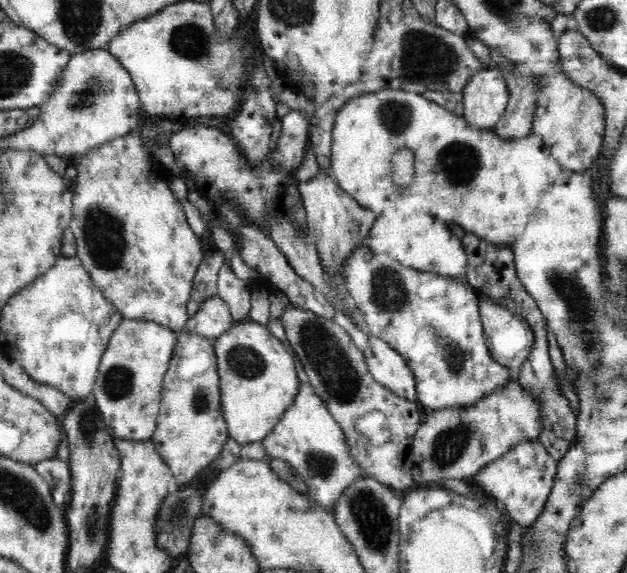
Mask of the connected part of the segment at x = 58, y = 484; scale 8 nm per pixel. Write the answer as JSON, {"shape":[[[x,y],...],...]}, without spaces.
{"shape":[[[51,457],[50,459],[40,460],[34,467],[51,487],[51,495],[57,508],[66,512],[71,500],[68,464],[57,457]]]}

